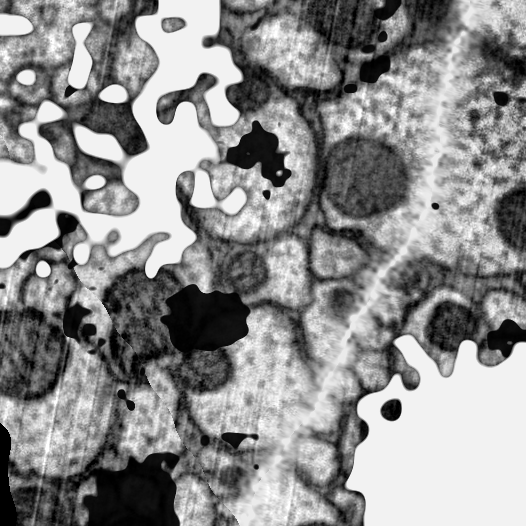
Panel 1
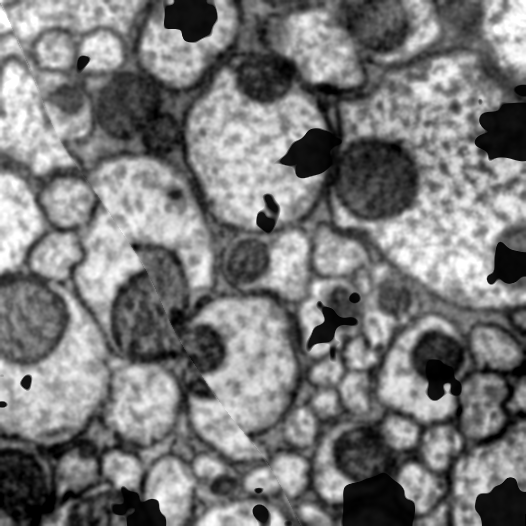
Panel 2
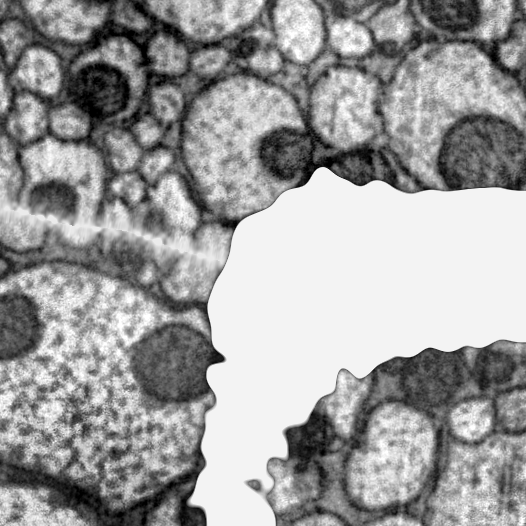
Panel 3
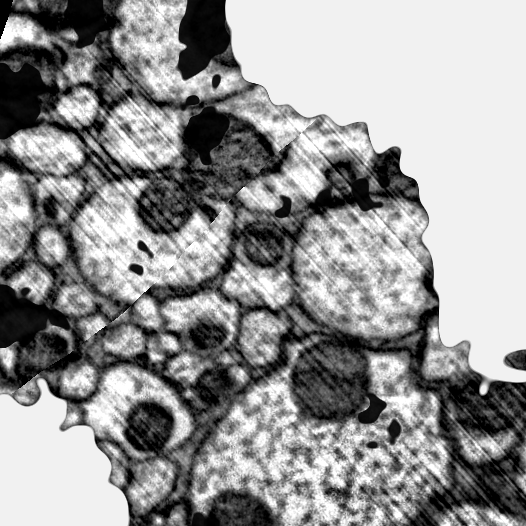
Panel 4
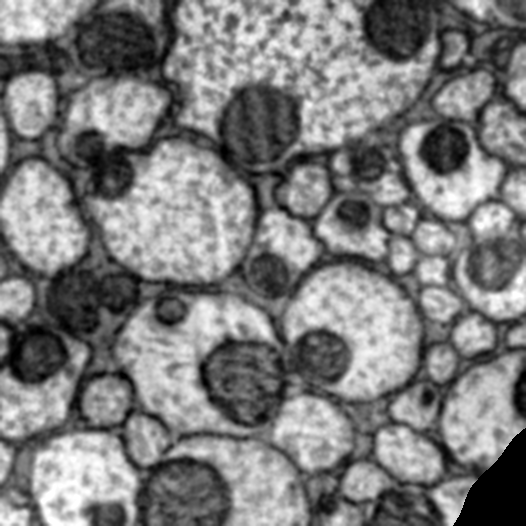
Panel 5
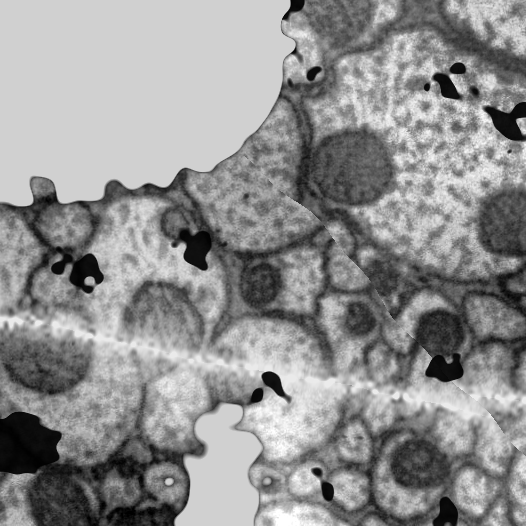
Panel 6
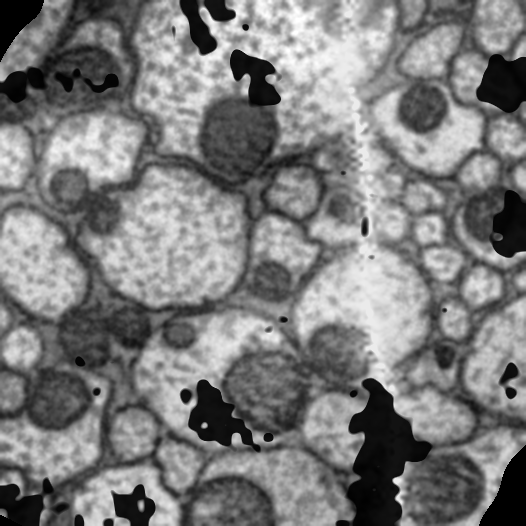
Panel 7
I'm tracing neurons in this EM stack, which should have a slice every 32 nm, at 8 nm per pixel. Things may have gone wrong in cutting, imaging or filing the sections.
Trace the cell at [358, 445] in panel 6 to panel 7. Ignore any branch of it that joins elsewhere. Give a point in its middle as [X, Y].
[443, 263]

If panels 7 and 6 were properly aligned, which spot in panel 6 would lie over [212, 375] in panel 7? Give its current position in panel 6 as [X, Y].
[152, 270]

